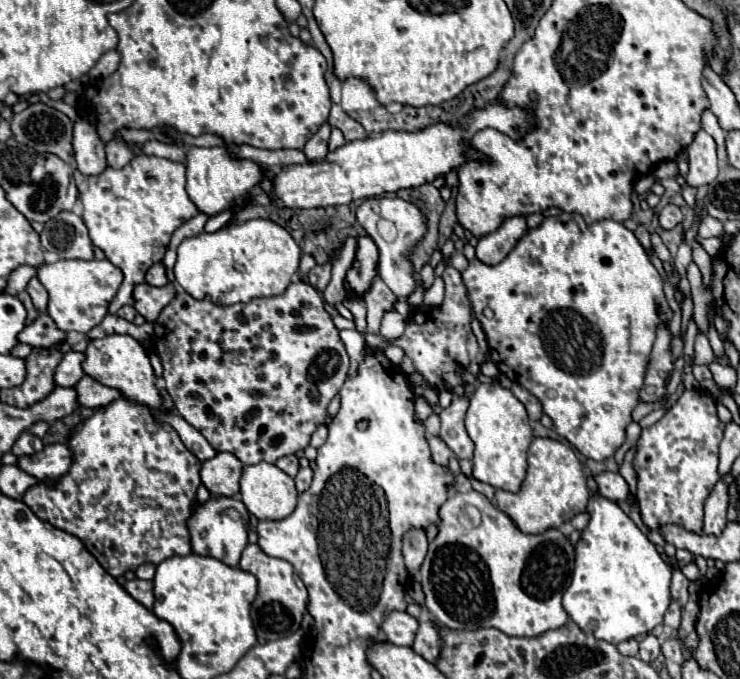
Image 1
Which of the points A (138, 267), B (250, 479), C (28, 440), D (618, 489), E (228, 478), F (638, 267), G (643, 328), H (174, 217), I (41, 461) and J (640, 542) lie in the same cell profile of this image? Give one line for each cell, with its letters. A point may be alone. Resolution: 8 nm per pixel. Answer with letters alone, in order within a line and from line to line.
A H
B
C
D
E
F G
I
J

